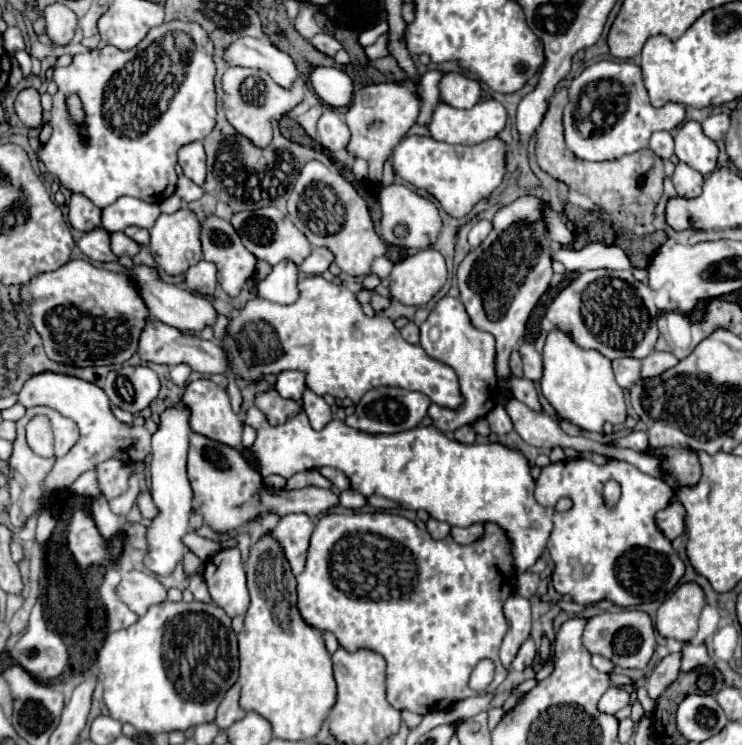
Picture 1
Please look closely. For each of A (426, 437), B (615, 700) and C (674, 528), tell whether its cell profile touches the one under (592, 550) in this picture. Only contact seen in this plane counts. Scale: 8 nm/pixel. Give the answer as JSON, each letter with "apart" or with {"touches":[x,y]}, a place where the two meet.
{"A":{"touches":[537,502]},"B":"apart","C":{"touches":[657,526]}}

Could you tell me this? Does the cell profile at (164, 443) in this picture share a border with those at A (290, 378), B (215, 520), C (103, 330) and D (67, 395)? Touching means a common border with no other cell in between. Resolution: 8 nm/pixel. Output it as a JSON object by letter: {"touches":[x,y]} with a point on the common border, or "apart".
{"A":"apart","B":{"touches":[186,470]},"C":"apart","D":{"touches":[150,444]}}

